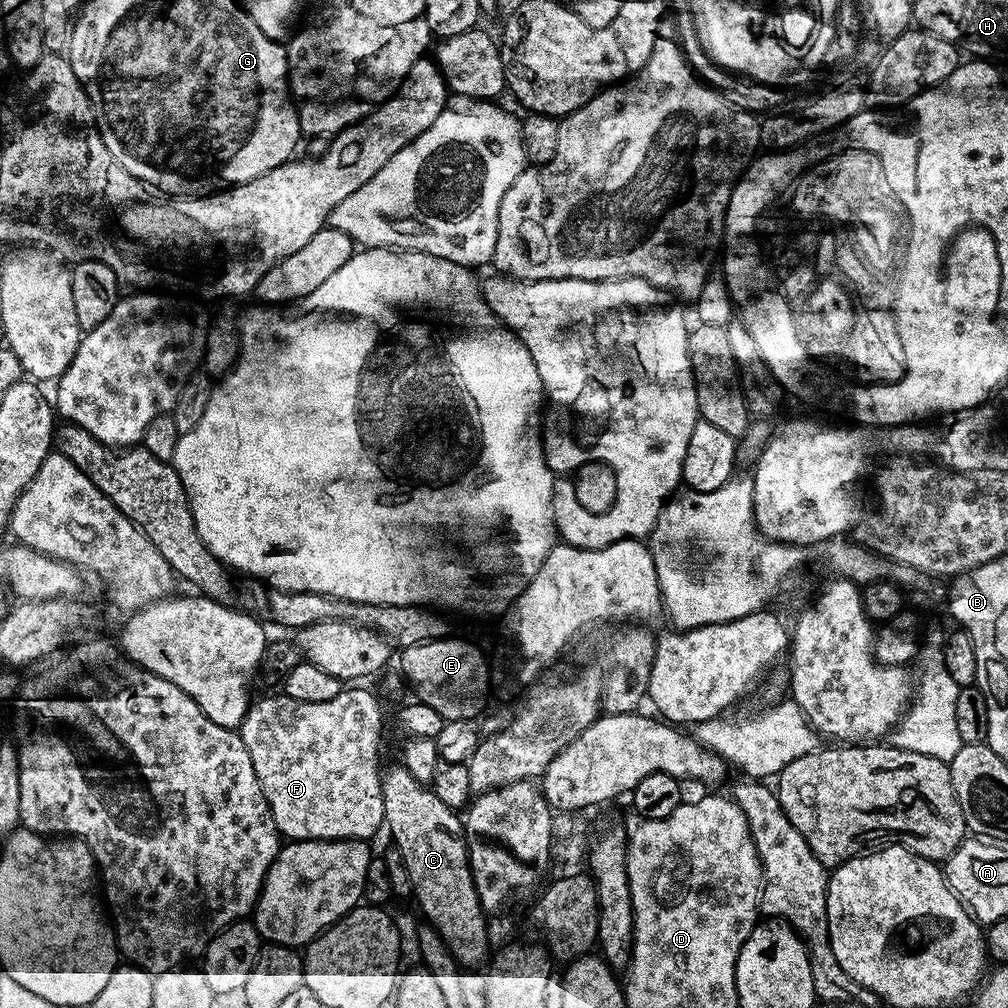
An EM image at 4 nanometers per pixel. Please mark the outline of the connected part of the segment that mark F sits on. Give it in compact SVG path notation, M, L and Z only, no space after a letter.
M348 686L341 689L337 697L329 702L297 702L285 695L277 692L274 696L268 696L256 701L249 707L243 722L239 726L240 737L243 745L246 746L247 753L250 754L251 762L254 763L255 774L258 776L259 785L262 786L263 796L266 798L272 820L276 824L276 829L280 831L281 837L289 841L294 840L340 840L358 839L370 840L380 828L385 825L385 800L381 792L383 784L382 767L380 768L380 742L382 740L382 726L384 718L382 716L381 699L374 693L360 688L364 686Z

